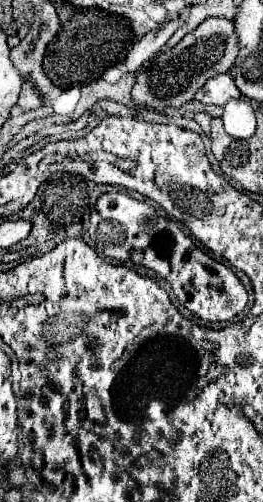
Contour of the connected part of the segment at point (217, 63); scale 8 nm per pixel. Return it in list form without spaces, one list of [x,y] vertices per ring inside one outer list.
[[[213,17],[205,19],[195,31],[191,31],[175,49],[159,53],[151,67],[137,75],[137,83],[133,85],[133,99],[141,105],[159,109],[159,107],[181,107],[191,101],[195,93],[213,77],[227,73],[237,59],[235,31],[229,19]]]

